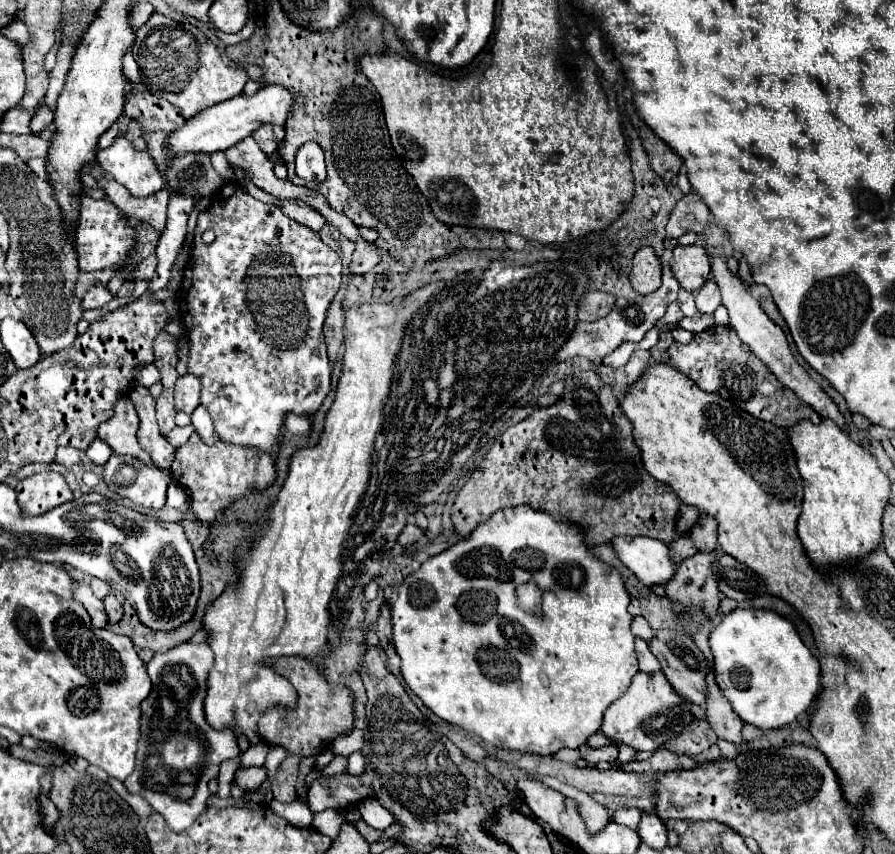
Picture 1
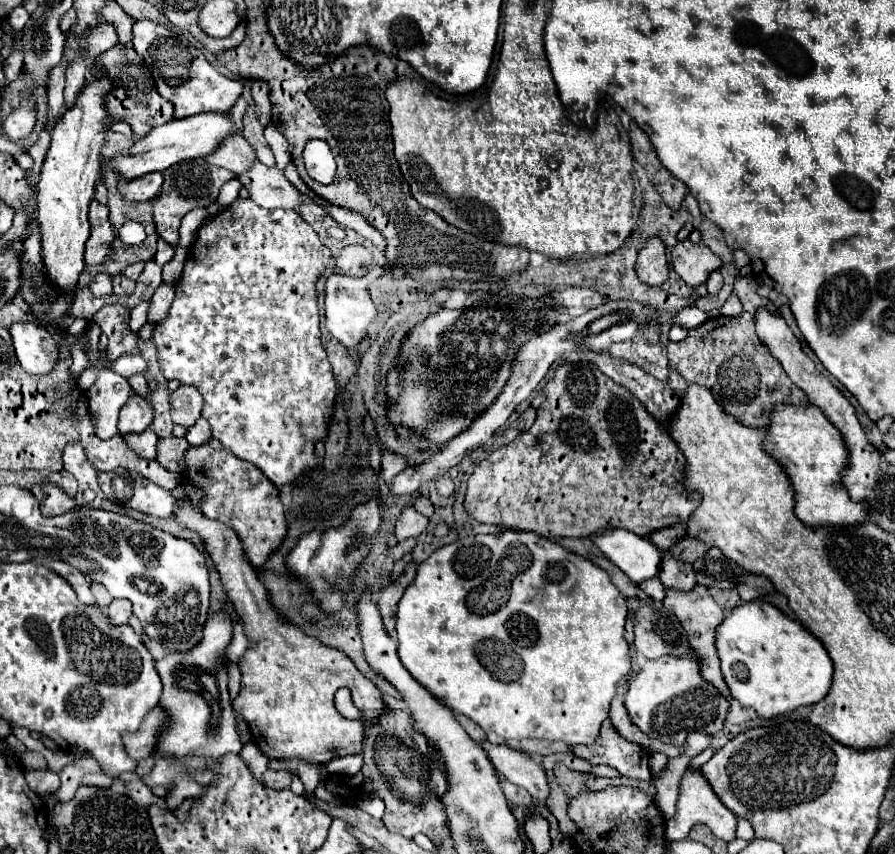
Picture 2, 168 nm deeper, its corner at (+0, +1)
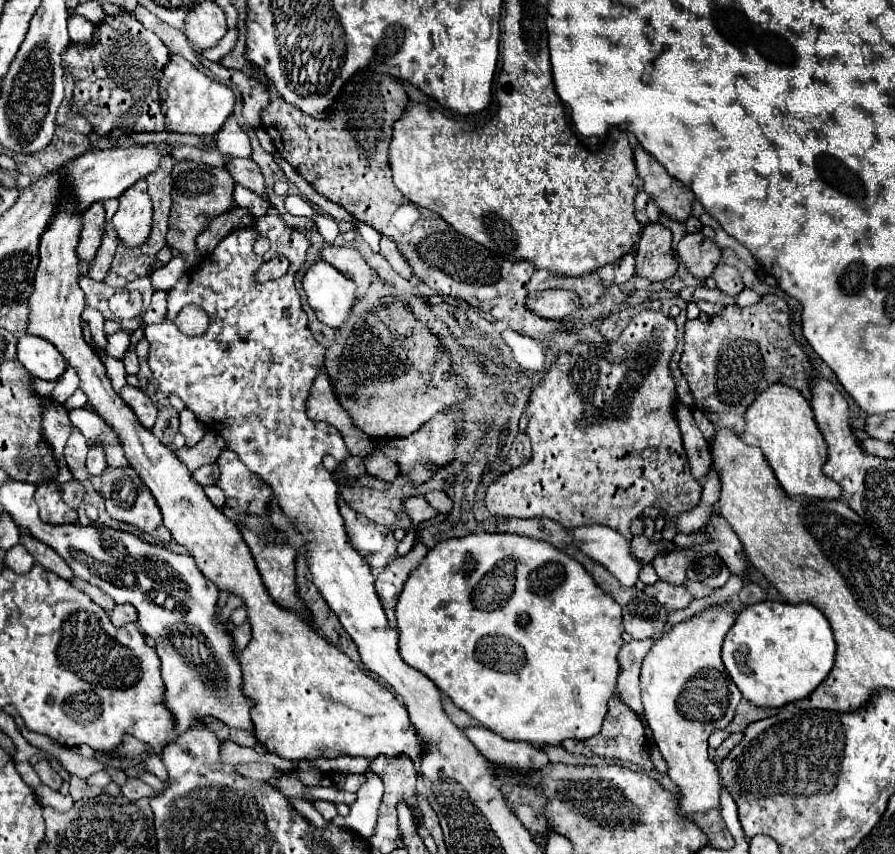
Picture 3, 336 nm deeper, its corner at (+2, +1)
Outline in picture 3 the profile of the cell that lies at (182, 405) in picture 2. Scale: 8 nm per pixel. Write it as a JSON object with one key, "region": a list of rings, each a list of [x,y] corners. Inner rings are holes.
{"region":[[[183,409],[179,413],[179,421],[181,421],[181,435],[185,437],[187,445],[195,445],[203,435],[205,435],[205,425],[201,425],[201,421],[193,415],[193,411],[189,409]]]}

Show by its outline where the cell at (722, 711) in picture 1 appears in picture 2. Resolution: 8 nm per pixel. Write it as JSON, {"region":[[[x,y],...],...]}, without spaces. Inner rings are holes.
{"region":[[[697,585],[691,593],[685,593],[685,591],[675,591],[675,589],[667,589],[667,595],[663,599],[663,605],[665,609],[669,609],[673,615],[677,615],[677,619],[681,621],[683,629],[687,631],[687,637],[689,637],[689,645],[691,649],[701,657],[703,661],[703,677],[707,681],[711,681],[725,697],[729,697],[729,689],[723,681],[723,675],[721,675],[721,669],[719,669],[719,657],[717,657],[717,649],[715,649],[715,633],[717,633],[717,627],[721,625],[723,621],[723,609],[713,601],[713,597],[709,595],[707,587],[701,587]]]}

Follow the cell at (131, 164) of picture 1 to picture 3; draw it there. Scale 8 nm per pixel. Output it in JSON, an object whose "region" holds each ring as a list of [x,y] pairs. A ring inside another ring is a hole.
{"region":[[[137,181],[133,189],[127,189],[119,197],[119,209],[113,215],[113,225],[127,245],[141,245],[145,243],[149,229],[151,229],[151,199],[147,193],[147,181]]]}

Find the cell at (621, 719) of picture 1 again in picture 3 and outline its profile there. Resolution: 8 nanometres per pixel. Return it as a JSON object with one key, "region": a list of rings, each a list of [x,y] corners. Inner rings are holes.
{"region":[[[721,607],[705,609],[661,637],[645,655],[641,667],[643,713],[669,765],[669,777],[679,787],[677,805],[679,815],[685,819],[707,809],[721,809],[721,783],[717,767],[707,759],[707,739],[715,729],[731,723],[741,701],[741,693],[729,681],[721,661],[721,643],[733,623],[731,611]]]}

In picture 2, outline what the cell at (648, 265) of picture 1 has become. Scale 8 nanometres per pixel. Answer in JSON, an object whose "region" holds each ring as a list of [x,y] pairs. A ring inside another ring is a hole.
{"region":[[[651,237],[645,247],[639,251],[637,257],[637,277],[651,287],[659,287],[665,283],[669,275],[669,265],[667,265],[667,255],[665,255],[665,243],[659,237]]]}

